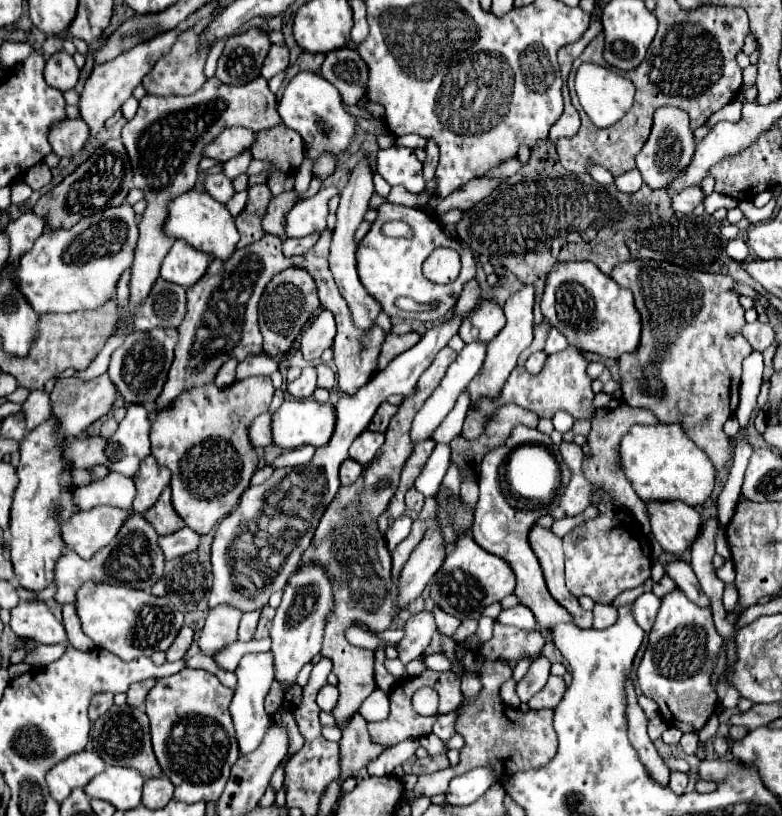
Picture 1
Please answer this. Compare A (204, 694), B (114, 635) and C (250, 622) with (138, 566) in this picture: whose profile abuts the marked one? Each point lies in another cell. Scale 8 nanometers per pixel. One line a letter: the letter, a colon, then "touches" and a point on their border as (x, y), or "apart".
A: apart
B: touches (108, 583)
C: apart

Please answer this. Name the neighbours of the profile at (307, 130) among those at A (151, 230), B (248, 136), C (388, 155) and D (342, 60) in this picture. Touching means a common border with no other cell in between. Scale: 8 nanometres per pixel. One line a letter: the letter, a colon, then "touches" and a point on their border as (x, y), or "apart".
A: touches (279, 113)
B: apart
C: apart
D: touches (335, 88)

